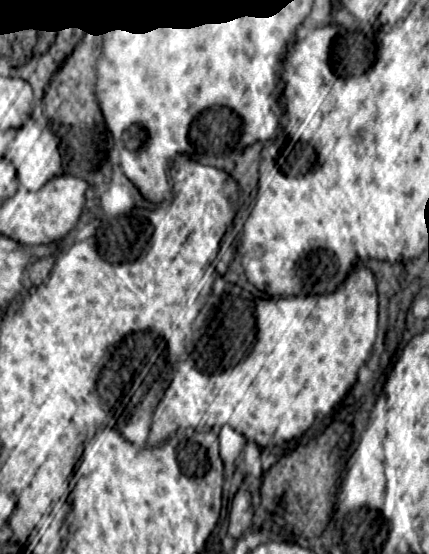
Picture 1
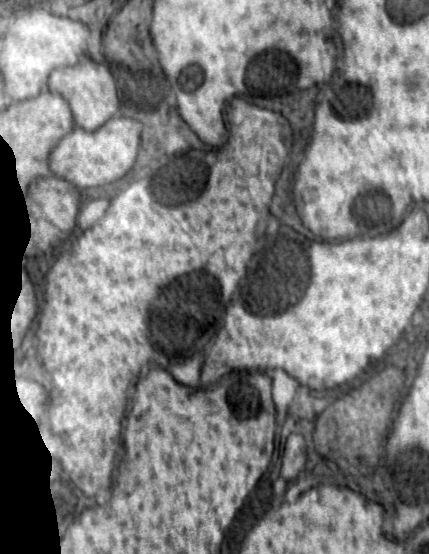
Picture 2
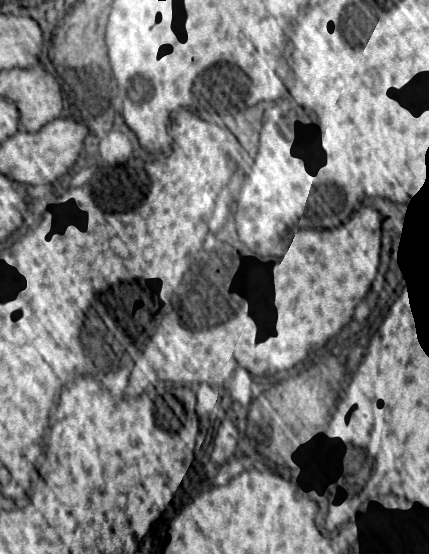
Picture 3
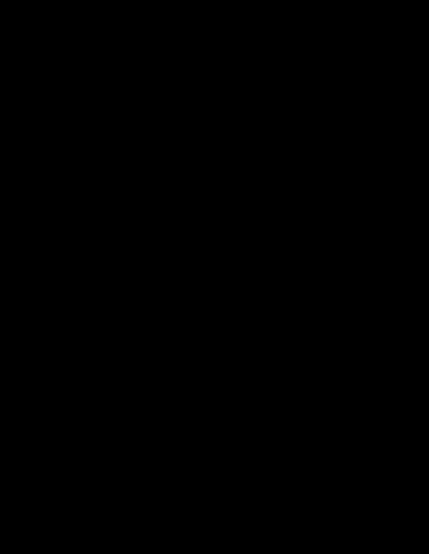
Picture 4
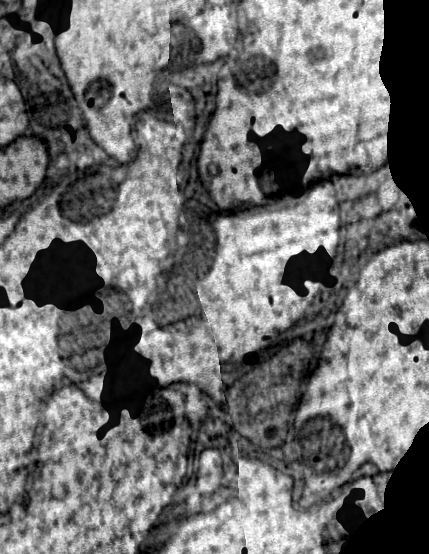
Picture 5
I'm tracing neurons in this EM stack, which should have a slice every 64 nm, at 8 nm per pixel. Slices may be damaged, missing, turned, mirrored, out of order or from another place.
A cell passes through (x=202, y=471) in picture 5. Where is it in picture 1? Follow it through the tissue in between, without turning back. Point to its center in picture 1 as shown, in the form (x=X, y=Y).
(x=240, y=519)

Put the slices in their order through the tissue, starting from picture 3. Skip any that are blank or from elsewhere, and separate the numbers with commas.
3, 1, 2, 5

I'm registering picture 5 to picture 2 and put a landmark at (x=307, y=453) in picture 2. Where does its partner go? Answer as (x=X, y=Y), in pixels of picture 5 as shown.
(x=221, y=469)

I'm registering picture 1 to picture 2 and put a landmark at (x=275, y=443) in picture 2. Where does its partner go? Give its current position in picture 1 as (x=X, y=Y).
(x=223, y=500)

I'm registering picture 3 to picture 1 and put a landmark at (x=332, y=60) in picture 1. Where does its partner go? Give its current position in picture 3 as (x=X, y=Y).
(x=342, y=27)

